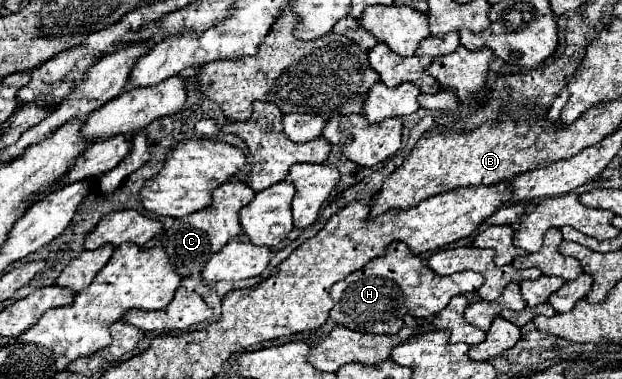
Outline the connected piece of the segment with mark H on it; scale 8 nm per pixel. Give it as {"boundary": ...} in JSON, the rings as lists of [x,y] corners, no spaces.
{"boundary":[[[395,241],[395,243],[389,245],[389,251],[383,257],[373,259],[369,265],[365,265],[363,269],[347,275],[343,281],[337,281],[331,287],[331,299],[335,303],[333,309],[331,309],[331,319],[337,325],[349,327],[351,331],[373,333],[373,335],[393,335],[393,333],[397,333],[403,327],[403,317],[405,315],[413,315],[413,317],[437,315],[439,311],[443,311],[443,307],[447,307],[451,297],[479,291],[483,281],[485,281],[483,275],[481,273],[473,273],[473,271],[461,271],[461,273],[453,273],[449,277],[441,277],[435,271],[431,271],[421,261],[421,257],[413,255],[405,243]]]}

